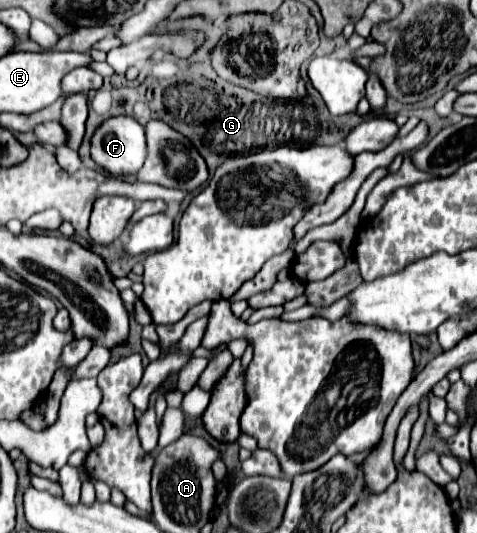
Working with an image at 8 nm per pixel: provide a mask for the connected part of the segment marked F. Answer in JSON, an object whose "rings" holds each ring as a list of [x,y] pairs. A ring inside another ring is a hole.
{"rings":[[[114,117],[102,123],[94,137],[92,137],[92,159],[104,167],[110,175],[116,177],[126,177],[126,175],[136,175],[144,161],[146,161],[148,149],[146,149],[146,131],[144,127],[134,121],[132,117]]]}

